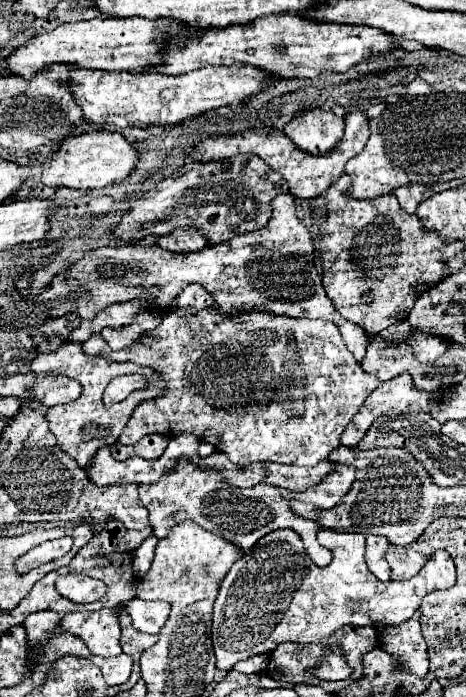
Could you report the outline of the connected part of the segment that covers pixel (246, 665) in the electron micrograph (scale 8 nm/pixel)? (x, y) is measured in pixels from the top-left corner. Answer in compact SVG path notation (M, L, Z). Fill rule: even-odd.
M259 654L259 656L251 656L243 662L239 662L237 666L233 666L233 670L235 672L247 672L247 674L259 674L265 670L267 662L269 662L269 654Z

